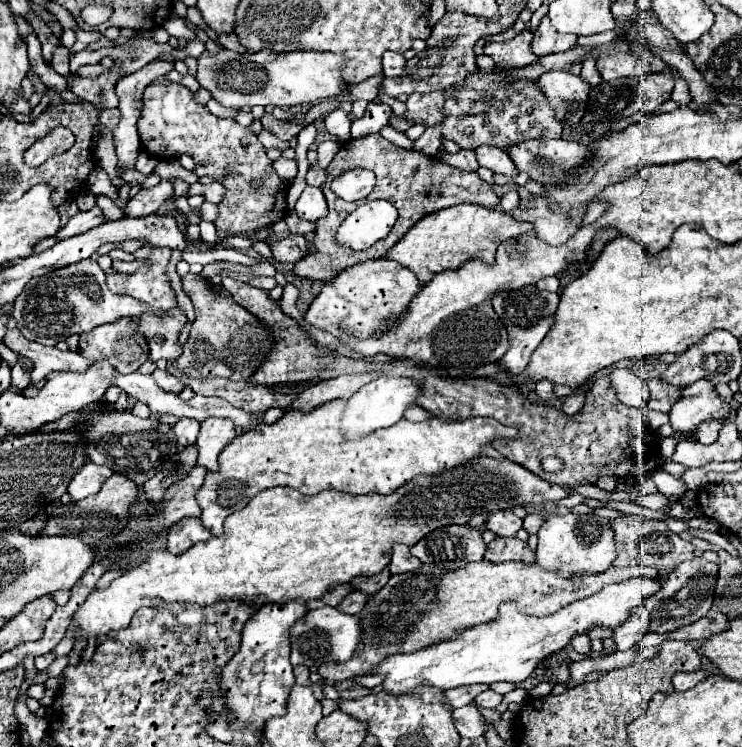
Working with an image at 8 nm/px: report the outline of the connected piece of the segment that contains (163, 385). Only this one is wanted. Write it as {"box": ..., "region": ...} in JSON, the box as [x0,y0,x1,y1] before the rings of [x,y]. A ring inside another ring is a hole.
{"box":[152,369,184,393],"region":[[[156,369],[156,371],[152,373],[152,377],[154,377],[154,381],[160,385],[160,389],[164,389],[164,391],[180,393],[180,391],[184,389],[184,383],[182,383],[176,375],[172,375],[170,371],[166,371],[166,369]]]}

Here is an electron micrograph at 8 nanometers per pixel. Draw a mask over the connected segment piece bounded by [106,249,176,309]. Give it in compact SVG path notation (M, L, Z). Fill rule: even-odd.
M154 249L148 261L150 261L150 267L140 269L134 275L122 275L112 269L106 271L108 287L114 293L130 295L156 309L172 309L176 305L176 295L166 275L170 249Z

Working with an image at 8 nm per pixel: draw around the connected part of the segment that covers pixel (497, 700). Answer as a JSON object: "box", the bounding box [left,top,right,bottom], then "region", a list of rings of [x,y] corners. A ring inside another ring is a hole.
{"box":[474,691,502,709],"region":[[[482,691],[476,699],[474,699],[474,703],[480,707],[480,709],[484,709],[484,707],[490,707],[490,709],[494,709],[494,707],[498,707],[500,703],[502,703],[502,695],[498,695],[498,693],[494,693],[494,691]]]}

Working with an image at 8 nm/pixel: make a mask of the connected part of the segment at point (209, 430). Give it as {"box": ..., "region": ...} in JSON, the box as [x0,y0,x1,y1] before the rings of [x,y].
{"box":[196,419,236,471],"region":[[[206,419],[202,421],[200,435],[196,439],[198,447],[198,465],[206,467],[208,471],[218,469],[218,453],[232,443],[236,437],[234,423],[230,419]]]}

